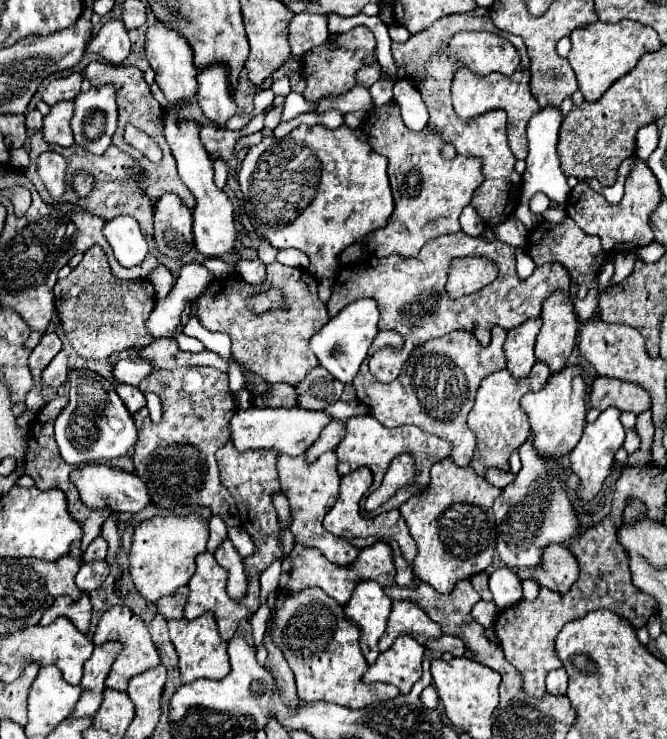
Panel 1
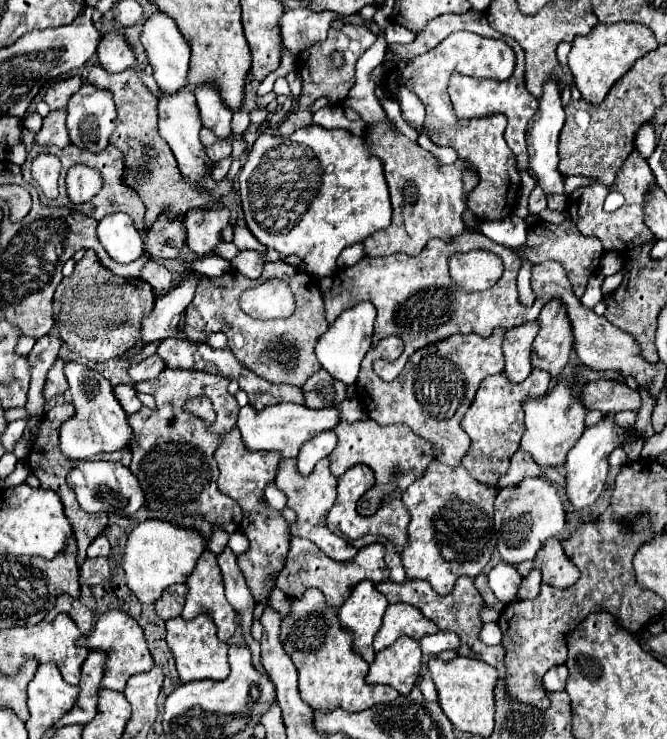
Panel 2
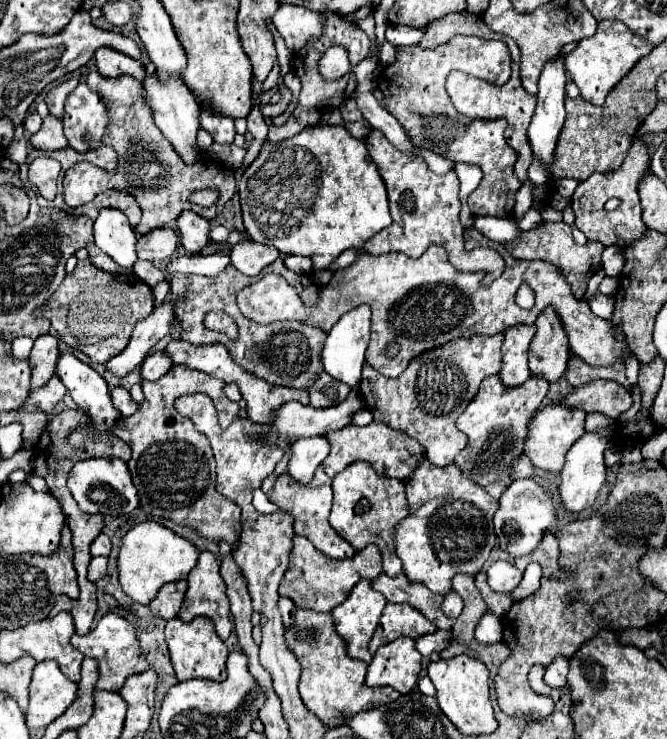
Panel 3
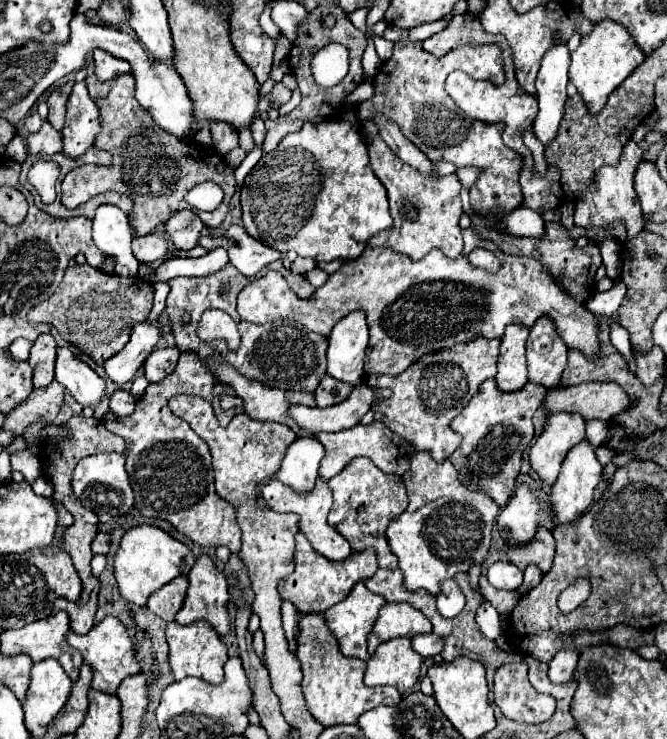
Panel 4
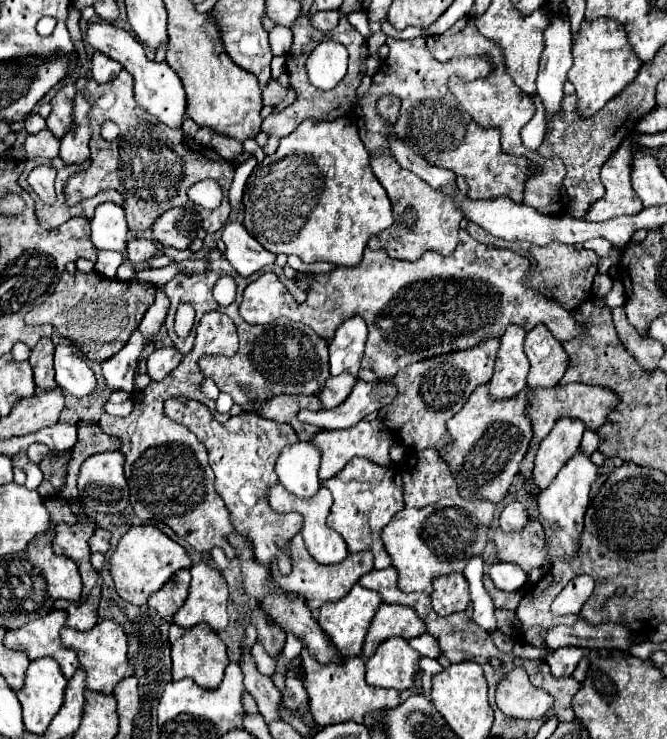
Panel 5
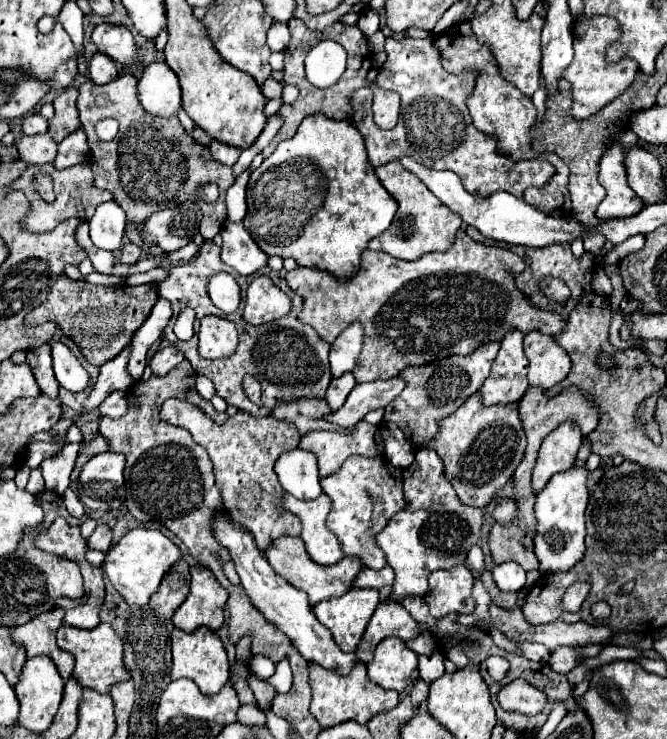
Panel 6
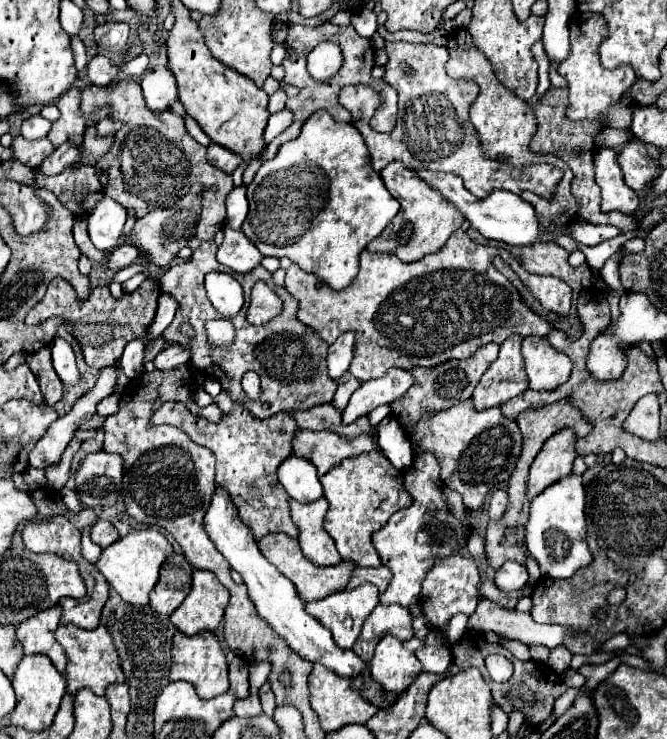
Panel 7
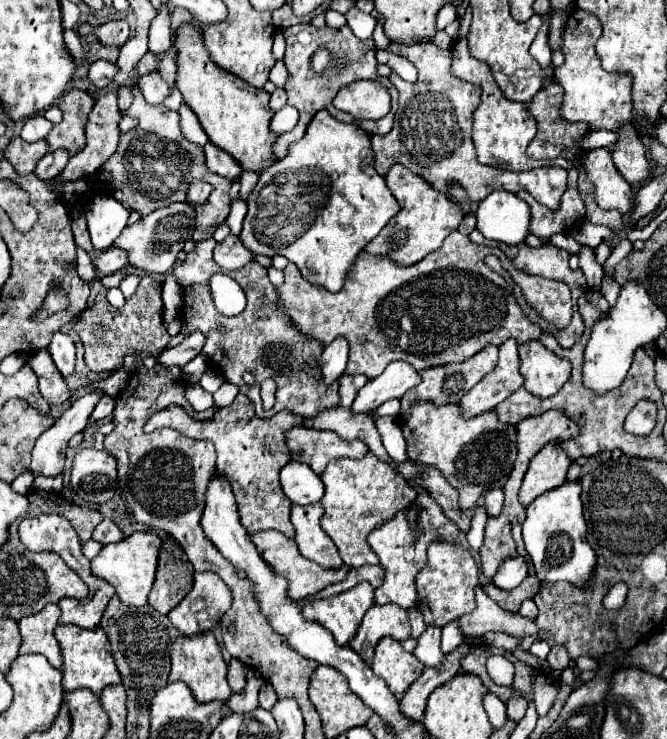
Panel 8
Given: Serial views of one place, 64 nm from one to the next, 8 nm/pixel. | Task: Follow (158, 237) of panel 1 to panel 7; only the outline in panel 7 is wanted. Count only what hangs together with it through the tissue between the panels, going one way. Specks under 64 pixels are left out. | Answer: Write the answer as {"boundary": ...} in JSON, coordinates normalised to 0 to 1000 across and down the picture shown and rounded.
{"boundary":[[[183,330],[183,333],[177,333],[171,341],[162,344],[159,360],[162,360],[162,363],[171,363],[171,365],[180,365],[180,363],[189,363],[189,360],[201,357],[204,349],[207,349],[207,338],[198,336],[195,330]]]}

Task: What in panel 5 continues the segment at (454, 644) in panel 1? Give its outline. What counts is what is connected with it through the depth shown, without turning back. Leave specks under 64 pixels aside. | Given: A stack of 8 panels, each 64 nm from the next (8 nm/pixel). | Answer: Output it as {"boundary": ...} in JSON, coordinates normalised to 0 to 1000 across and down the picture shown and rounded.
{"boundary":[[[633,858],[633,861],[624,861],[618,866],[612,866],[612,871],[630,882],[633,888],[642,888],[642,890],[657,890],[660,888],[660,874],[657,874],[657,866],[648,863],[645,858]]]}

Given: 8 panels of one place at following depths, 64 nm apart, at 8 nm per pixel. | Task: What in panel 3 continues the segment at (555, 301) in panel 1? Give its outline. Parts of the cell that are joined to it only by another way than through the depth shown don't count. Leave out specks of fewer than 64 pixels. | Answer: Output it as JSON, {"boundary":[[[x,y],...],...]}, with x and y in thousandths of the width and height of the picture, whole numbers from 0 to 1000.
{"boundary":[[[828,414],[813,419],[804,444],[804,455],[795,465],[795,503],[822,517],[834,517],[852,495],[852,452]]]}

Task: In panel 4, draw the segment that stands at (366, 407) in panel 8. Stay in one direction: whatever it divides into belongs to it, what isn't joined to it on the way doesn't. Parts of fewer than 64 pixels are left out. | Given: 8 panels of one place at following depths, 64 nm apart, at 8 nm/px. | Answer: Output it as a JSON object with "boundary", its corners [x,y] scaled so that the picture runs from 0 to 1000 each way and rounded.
{"boundary":[[[540,517],[531,522],[528,533],[504,549],[465,552],[465,549],[441,547],[432,552],[432,560],[456,585],[468,585],[468,587],[510,585],[537,574],[540,566],[555,555],[558,541],[570,536],[582,536],[582,530],[558,530],[558,525]]]}

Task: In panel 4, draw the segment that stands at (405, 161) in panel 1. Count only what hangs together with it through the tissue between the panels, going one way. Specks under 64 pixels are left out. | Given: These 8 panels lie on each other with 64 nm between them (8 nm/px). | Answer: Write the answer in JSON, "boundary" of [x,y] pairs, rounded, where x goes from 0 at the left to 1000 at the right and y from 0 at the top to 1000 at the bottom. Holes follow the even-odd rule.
{"boundary":[[[558,184],[552,192],[552,208],[555,208],[555,225],[561,235],[570,241],[570,246],[582,257],[585,271],[585,290],[591,295],[591,303],[564,319],[552,325],[552,333],[567,336],[579,333],[585,338],[603,341],[618,352],[633,349],[649,336],[660,336],[669,341],[672,349],[687,349],[696,338],[693,317],[690,317],[690,290],[693,290],[693,271],[690,257],[693,249],[687,246],[684,235],[675,238],[636,238],[624,227],[615,227],[606,222],[585,200],[570,189],[570,184]],[[717,336],[717,338],[708,338],[702,344],[702,355],[714,363],[724,363],[732,368],[747,368],[750,363],[750,352],[744,349],[744,344],[738,344],[735,338],[726,338],[726,336]]]}

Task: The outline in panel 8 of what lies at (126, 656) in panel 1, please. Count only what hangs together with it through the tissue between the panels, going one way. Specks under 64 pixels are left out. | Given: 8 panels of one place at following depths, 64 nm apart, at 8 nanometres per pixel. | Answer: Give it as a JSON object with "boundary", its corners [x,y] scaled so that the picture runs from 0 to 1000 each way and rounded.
{"boundary":[[[87,847],[81,853],[81,858],[84,858],[84,866],[93,877],[93,890],[96,890],[93,928],[99,936],[108,936],[117,931],[132,931],[144,942],[150,942],[159,928],[183,923],[183,915],[174,904],[174,893],[171,893],[168,880],[165,880],[165,866],[153,850],[123,853],[117,847]]]}

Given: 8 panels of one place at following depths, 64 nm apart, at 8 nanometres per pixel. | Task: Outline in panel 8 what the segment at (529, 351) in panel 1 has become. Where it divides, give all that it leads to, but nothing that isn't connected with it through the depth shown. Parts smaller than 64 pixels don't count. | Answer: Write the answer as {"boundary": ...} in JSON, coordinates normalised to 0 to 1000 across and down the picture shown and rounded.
{"boundary":[[[765,457],[748,468],[747,493],[741,495],[741,501],[732,503],[690,541],[696,563],[714,563],[714,560],[744,552],[750,544],[765,539],[783,522],[786,522],[786,509],[780,506],[777,463]]]}

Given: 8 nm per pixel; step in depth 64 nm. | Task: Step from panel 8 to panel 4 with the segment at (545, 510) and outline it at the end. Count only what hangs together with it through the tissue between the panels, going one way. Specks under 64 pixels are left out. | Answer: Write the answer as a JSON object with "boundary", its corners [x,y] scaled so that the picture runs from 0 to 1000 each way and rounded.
{"boundary":[[[873,595],[870,601],[864,601],[864,604],[852,612],[852,617],[849,617],[849,622],[846,622],[846,628],[843,628],[840,644],[837,644],[837,650],[831,652],[828,666],[825,666],[828,693],[831,693],[837,709],[864,706],[864,701],[888,682],[891,663],[894,663],[897,652],[903,650],[903,628],[900,628],[897,620],[894,620],[894,609],[897,609],[897,604],[885,601],[882,595]]]}

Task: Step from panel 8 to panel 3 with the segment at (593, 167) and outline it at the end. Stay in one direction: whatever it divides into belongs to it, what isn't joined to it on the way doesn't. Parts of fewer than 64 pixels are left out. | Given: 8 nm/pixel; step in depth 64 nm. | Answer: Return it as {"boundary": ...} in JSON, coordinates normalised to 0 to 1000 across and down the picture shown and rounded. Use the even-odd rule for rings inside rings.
{"boundary":[[[951,189],[948,200],[942,203],[942,211],[936,217],[936,222],[924,230],[915,233],[912,238],[906,235],[888,235],[882,244],[870,246],[867,254],[861,257],[858,265],[858,284],[864,290],[864,309],[870,314],[876,314],[876,319],[882,325],[897,325],[906,333],[927,333],[927,336],[939,336],[945,330],[951,330],[954,325],[960,325],[969,317],[969,306],[963,300],[963,281],[960,281],[960,268],[957,268],[957,249],[960,244],[969,238],[975,227],[975,211],[969,203],[969,195],[963,189]],[[912,268],[930,268],[933,276],[921,284],[921,287],[909,287],[906,276]]]}

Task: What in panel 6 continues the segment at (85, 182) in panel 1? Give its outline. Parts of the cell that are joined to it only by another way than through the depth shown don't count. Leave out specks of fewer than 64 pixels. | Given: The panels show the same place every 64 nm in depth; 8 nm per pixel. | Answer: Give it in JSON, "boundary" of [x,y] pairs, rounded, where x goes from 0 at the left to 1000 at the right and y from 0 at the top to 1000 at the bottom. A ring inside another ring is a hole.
{"boundary":[[[180,100],[174,108],[144,116],[141,111],[126,111],[117,130],[120,165],[135,195],[135,225],[141,233],[141,252],[165,257],[174,273],[186,281],[192,300],[213,306],[222,292],[252,281],[258,273],[276,273],[279,268],[294,268],[291,257],[306,246],[324,246],[330,254],[330,271],[312,279],[312,290],[303,295],[303,319],[318,325],[342,295],[336,276],[339,257],[351,246],[351,233],[345,225],[324,219],[315,203],[303,195],[291,195],[270,168],[270,162],[240,162],[222,154],[204,133],[204,103]],[[153,160],[171,160],[180,165],[180,179],[168,192],[153,192],[144,184],[144,165]]]}

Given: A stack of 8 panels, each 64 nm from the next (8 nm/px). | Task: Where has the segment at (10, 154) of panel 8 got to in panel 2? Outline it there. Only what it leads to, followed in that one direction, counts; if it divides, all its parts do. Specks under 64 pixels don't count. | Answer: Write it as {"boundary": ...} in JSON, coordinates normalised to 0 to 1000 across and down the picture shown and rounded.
{"boundary":[[[78,149],[63,168],[63,176],[54,181],[54,192],[63,198],[90,198],[99,200],[105,195],[105,184],[102,184],[102,173],[99,173],[99,149]]]}

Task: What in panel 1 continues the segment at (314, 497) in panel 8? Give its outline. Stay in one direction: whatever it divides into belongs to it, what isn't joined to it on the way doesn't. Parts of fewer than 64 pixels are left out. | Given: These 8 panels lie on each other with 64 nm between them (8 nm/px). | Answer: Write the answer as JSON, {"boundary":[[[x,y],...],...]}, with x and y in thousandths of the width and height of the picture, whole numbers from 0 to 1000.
{"boundary":[[[495,568],[492,576],[483,579],[480,593],[462,606],[462,612],[459,612],[462,622],[474,622],[489,609],[504,606],[516,590],[519,590],[519,574],[513,568]]]}

